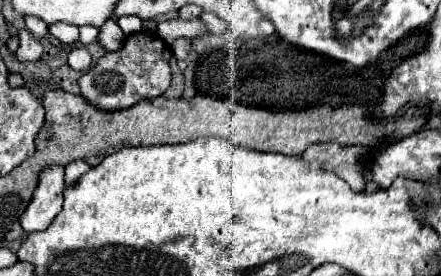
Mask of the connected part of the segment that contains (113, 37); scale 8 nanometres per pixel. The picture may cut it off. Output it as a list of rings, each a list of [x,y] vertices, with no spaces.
[[[115,20],[105,22],[105,26],[99,28],[97,42],[99,42],[99,46],[101,46],[105,52],[119,50],[121,44],[123,44],[123,40],[125,40],[125,34],[123,34],[123,30],[115,24]]]

